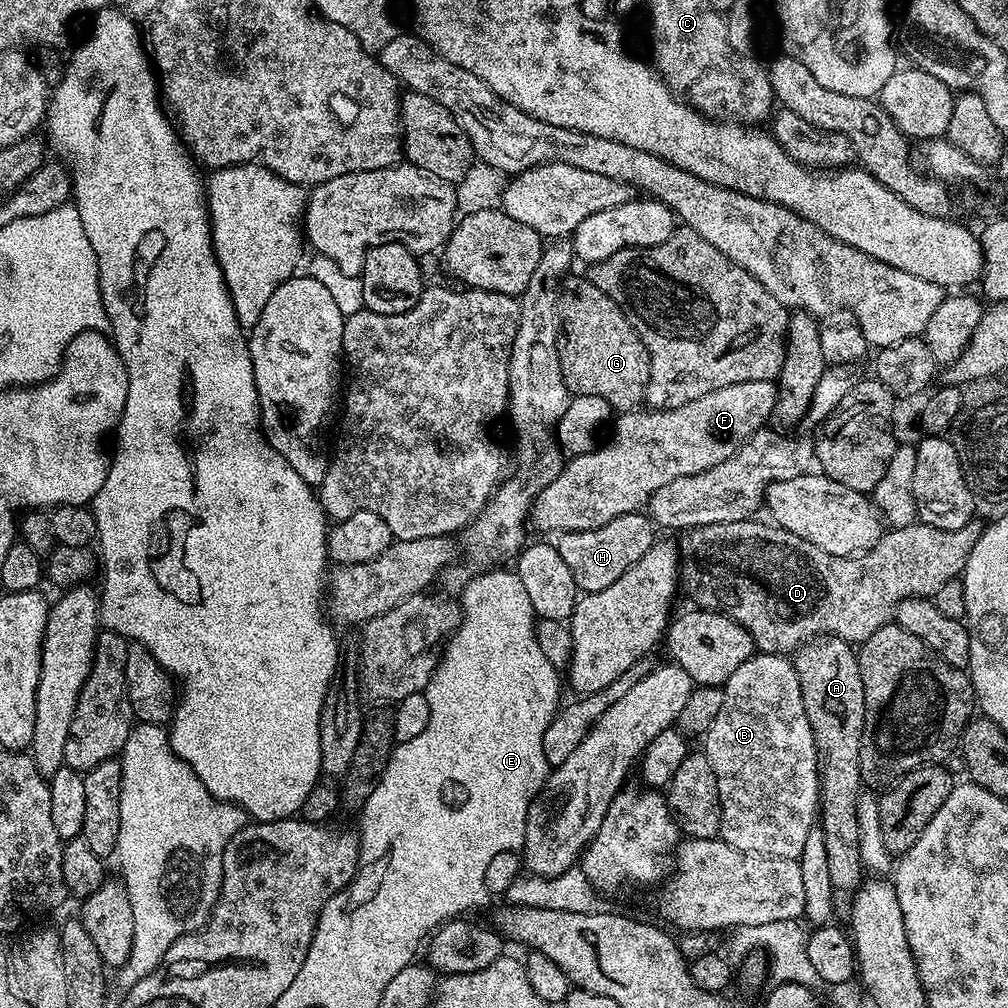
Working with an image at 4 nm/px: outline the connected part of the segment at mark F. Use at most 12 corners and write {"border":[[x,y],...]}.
{"border":[[777,385],[617,415],[609,444],[536,495],[555,534],[641,511],[662,486],[736,455]]}

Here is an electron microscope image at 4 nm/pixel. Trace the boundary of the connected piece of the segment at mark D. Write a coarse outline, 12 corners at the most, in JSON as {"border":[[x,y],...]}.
{"border":[[775,523],[678,540],[695,607],[764,654],[859,646],[963,573],[982,528],[835,556]]}

